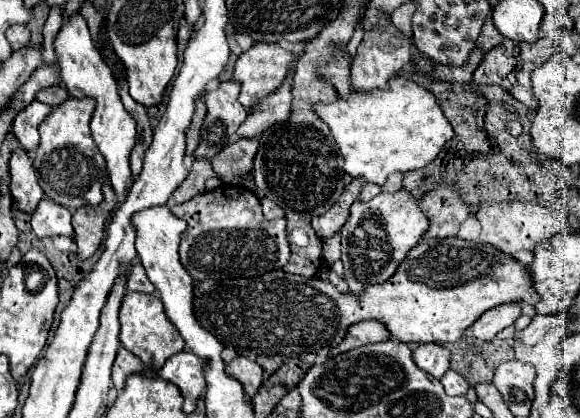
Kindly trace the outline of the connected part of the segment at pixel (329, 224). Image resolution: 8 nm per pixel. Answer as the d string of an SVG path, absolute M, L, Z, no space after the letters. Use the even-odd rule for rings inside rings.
M355 178L345 190L343 194L339 196L339 200L321 216L315 216L311 222L313 222L313 228L317 232L317 236L321 240L337 234L343 226L343 222L347 220L347 214L349 214L349 208L351 204L357 200L359 192L361 192L361 186L363 186L363 180L361 178Z

